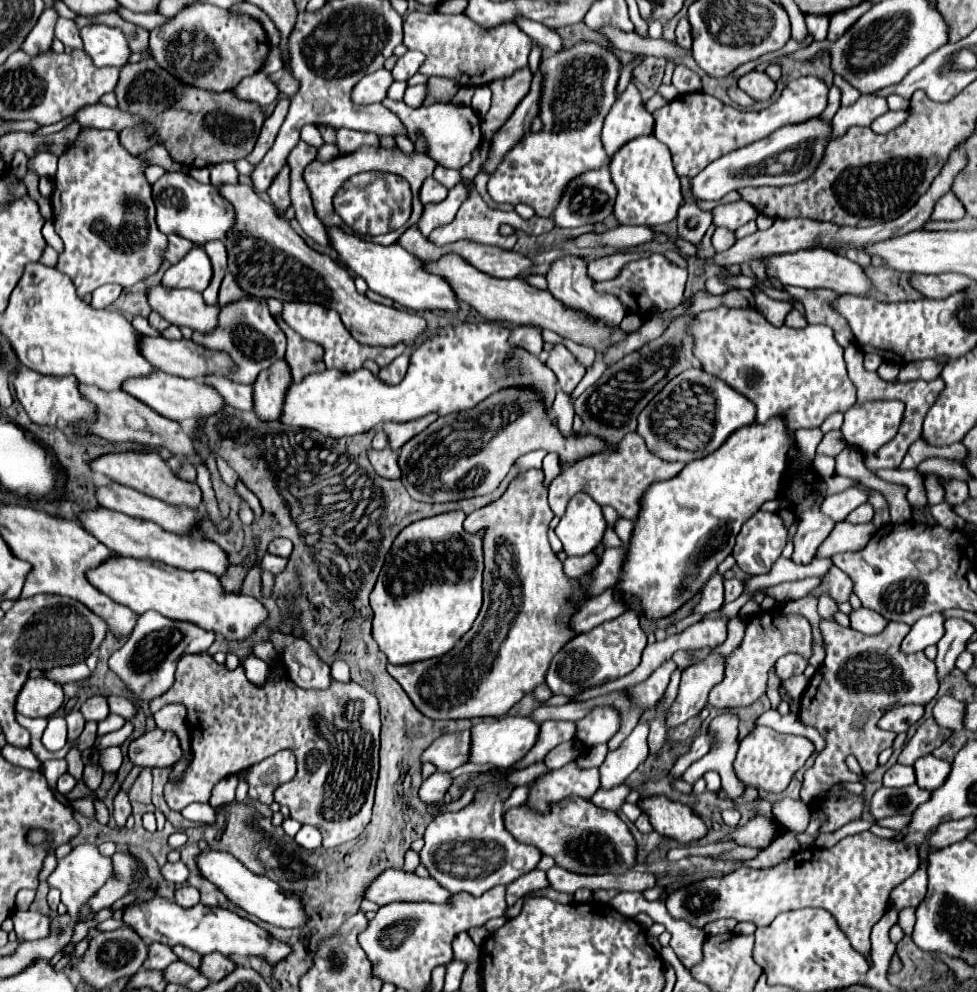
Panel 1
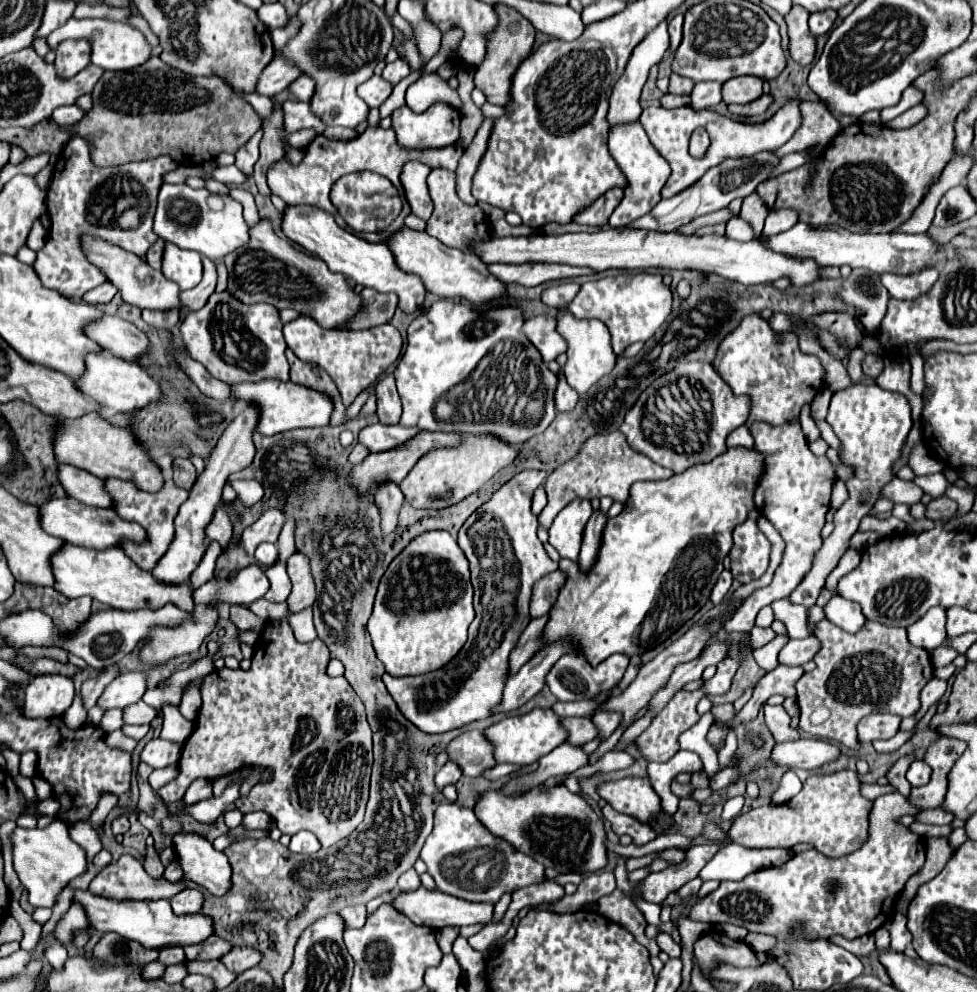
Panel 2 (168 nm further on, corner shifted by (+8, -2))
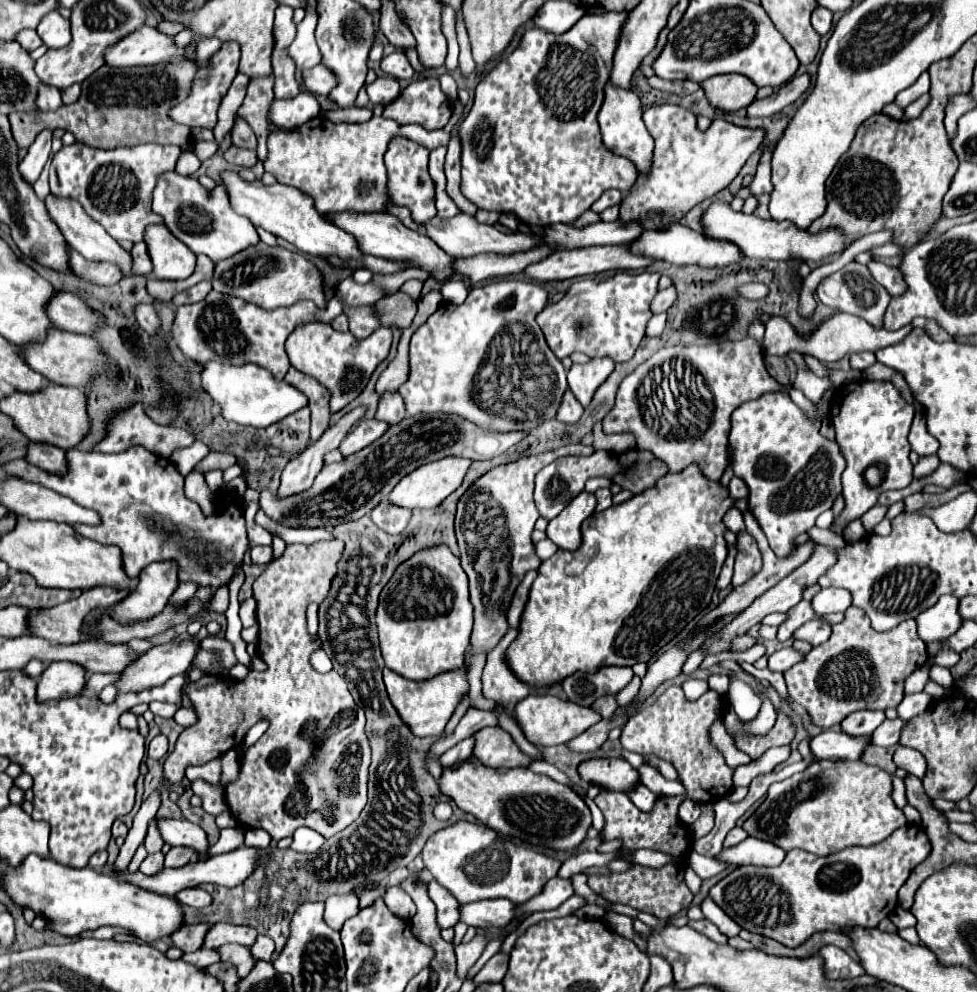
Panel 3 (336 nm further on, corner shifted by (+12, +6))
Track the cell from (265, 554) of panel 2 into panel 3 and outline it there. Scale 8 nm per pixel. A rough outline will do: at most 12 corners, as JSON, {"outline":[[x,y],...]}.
{"outline":[[252,547],[252,563],[268,565],[272,547]]}

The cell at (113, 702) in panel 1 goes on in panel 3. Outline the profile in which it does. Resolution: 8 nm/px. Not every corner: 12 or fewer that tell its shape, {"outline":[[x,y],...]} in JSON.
{"outline":[[150,703],[148,709],[160,717],[172,717],[178,709],[170,703]]}

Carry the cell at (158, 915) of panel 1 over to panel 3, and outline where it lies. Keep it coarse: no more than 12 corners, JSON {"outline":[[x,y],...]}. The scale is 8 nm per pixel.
{"outline":[[30,855],[2,863],[14,903],[74,937],[144,943],[184,925],[176,899]]}

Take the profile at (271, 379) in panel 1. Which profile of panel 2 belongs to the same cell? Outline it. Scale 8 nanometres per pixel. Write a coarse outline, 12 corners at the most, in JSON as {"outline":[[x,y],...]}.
{"outline":[[252,409],[218,439],[188,501],[176,537],[152,569],[182,585],[206,551],[204,527],[230,473],[254,459]]}

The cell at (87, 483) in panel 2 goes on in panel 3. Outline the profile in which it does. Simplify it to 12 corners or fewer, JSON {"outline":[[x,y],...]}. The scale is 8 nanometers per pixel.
{"outline":[[30,443],[28,461],[48,473],[68,471],[66,451]]}

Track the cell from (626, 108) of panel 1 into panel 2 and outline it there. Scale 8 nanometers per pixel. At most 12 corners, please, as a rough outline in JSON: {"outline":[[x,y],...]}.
{"outline":[[668,21],[632,51],[616,81],[608,123],[636,121],[640,91],[668,49]]}

